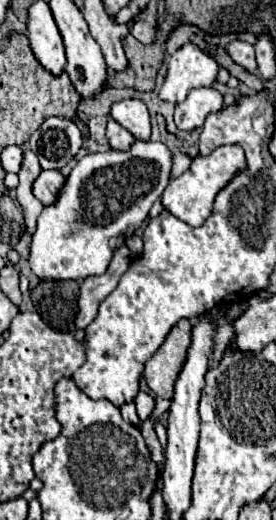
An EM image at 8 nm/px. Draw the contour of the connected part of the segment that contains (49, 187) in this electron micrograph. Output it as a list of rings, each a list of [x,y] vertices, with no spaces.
[[[43,170],[39,174],[39,178],[33,182],[33,194],[45,206],[53,204],[53,200],[57,198],[57,192],[61,190],[63,182],[65,182],[65,176],[59,170]]]

